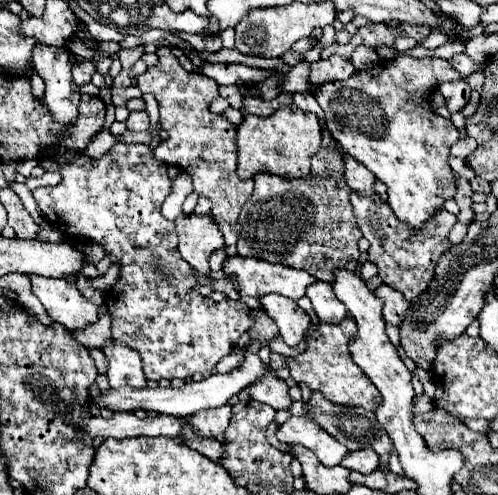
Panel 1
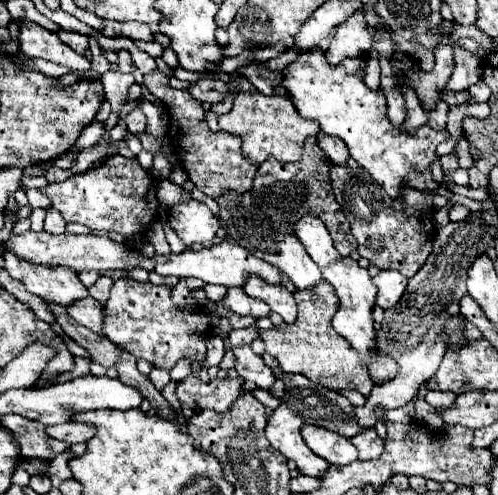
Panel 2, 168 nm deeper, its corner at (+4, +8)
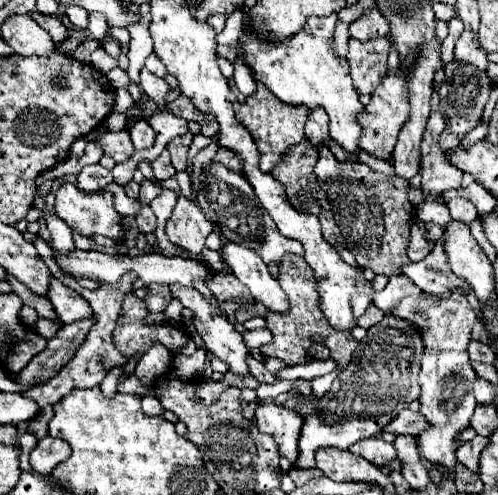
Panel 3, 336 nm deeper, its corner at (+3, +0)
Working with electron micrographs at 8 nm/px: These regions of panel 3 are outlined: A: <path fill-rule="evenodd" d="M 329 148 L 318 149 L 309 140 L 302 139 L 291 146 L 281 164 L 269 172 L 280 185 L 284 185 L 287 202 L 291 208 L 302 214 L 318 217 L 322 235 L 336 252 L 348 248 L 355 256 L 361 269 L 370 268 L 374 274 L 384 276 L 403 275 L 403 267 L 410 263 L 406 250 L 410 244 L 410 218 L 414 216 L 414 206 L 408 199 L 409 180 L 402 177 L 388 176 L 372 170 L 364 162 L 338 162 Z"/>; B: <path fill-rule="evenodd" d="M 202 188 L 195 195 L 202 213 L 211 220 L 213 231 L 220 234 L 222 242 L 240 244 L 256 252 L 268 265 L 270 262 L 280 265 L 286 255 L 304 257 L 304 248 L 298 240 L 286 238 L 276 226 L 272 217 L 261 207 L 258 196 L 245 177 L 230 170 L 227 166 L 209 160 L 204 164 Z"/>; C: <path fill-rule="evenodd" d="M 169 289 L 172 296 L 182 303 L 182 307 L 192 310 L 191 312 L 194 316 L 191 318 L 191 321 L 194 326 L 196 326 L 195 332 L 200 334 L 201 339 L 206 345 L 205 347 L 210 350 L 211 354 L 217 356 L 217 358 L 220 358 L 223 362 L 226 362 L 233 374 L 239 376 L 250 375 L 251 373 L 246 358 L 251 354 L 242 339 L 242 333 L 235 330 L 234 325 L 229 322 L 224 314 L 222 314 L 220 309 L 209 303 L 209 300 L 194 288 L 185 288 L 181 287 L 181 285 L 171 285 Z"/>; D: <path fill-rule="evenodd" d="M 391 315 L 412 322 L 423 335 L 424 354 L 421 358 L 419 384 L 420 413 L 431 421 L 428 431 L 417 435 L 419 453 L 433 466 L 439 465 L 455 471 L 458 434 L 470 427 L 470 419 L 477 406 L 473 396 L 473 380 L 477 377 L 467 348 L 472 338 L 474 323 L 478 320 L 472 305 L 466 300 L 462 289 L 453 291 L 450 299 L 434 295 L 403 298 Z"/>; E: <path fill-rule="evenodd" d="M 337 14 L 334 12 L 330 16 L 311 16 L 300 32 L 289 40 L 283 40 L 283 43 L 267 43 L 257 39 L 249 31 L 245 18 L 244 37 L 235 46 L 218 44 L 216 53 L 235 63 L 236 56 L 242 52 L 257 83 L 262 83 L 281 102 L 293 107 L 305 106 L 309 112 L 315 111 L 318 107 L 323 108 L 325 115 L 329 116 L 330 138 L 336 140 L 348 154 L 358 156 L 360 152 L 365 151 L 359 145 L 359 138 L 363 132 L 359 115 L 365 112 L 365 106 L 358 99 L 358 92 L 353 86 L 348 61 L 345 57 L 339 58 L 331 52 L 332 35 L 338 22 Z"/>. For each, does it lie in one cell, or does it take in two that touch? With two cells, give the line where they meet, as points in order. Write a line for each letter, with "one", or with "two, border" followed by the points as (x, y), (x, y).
A: two, border (319, 149), (313, 171), (317, 177), (318, 186), (325, 193), (333, 219), (347, 247)
B: one
C: one
D: one
E: one

